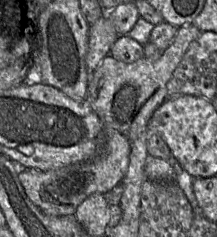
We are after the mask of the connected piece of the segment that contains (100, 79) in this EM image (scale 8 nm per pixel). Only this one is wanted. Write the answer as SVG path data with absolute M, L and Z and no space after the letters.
M193 23L178 28L169 47L155 61L143 57L126 63L115 59L111 54L102 60L90 75L86 96L86 102L102 125L98 149L89 160L57 169L40 171L21 168L19 181L36 206L48 215L71 215L75 214L77 207L90 195L106 194L121 185L129 165L131 144L144 133L154 111L167 99L168 81L191 42L201 33Z

